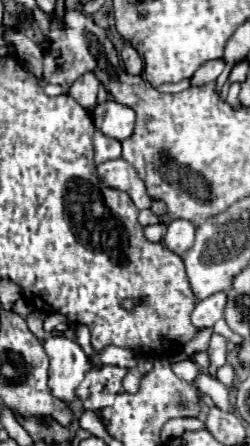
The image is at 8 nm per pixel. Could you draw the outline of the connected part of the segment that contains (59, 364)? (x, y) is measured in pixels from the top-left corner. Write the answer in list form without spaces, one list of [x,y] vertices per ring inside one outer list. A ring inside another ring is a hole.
[[[48,335],[44,341],[46,355],[50,359],[50,381],[52,395],[72,403],[76,399],[76,387],[84,375],[94,369],[94,361],[80,349],[80,345],[62,335]]]

